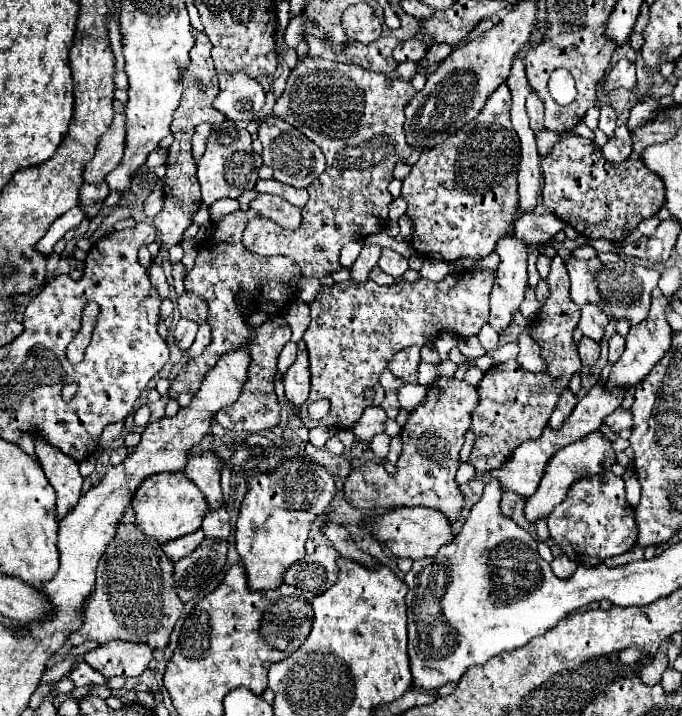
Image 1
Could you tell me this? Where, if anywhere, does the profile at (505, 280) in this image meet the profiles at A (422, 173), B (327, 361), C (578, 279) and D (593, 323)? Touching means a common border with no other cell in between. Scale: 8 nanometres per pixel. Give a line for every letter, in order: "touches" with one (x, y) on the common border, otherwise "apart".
A: touches (500, 239)
B: touches (489, 297)
C: apart
D: apart

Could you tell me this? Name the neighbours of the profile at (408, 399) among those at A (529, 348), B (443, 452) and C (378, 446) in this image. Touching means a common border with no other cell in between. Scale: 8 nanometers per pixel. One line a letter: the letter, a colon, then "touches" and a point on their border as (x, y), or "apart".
A: apart
B: touches (422, 401)
C: apart

